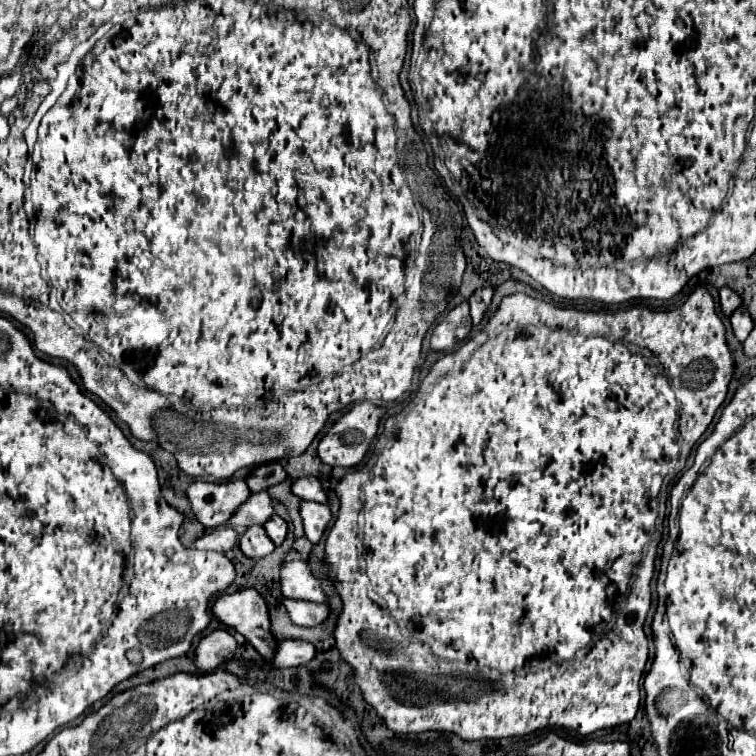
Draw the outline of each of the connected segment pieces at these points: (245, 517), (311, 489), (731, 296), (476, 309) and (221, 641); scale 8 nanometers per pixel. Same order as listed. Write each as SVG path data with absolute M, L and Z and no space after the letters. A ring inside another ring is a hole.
M267 491L253 493L237 511L235 517L231 517L231 525L251 527L251 525L263 525L267 517L273 515L273 499Z
M299 477L291 483L291 493L297 495L299 499L309 499L309 501L319 501L319 503L327 503L325 491L321 489L321 483L317 481L317 477Z
M723 287L721 289L721 309L723 309L723 313L729 317L739 305L741 305L741 297L733 289Z
M483 287L483 289L477 289L471 297L469 297L469 307L471 307L471 321L473 325L479 325L485 317L485 311L487 311L487 305L491 303L491 297L493 297L493 289L491 287Z
M225 629L213 631L199 641L195 649L195 667L201 673L211 673L217 669L217 665L223 665L233 659L235 647L237 647L237 641L229 631Z

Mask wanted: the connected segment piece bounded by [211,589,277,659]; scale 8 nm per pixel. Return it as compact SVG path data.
M255 589L225 593L215 599L213 617L225 627L241 633L265 659L271 659L277 641L269 631L269 611L265 599Z

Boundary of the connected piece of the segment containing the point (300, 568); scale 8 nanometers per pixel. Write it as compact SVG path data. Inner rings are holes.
M287 561L281 565L281 593L291 599L305 599L315 603L325 603L325 593L321 589L321 579L309 571L305 561Z

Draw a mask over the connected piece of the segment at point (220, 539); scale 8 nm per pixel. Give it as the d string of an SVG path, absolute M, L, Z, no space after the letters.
M217 527L213 531L207 531L203 537L199 537L195 541L195 549L211 549L211 551L227 553L237 543L239 543L239 537L231 527Z

